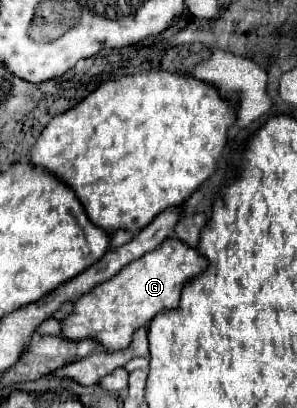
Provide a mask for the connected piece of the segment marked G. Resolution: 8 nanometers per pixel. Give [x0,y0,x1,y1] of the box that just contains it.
[61,239,207,351]

